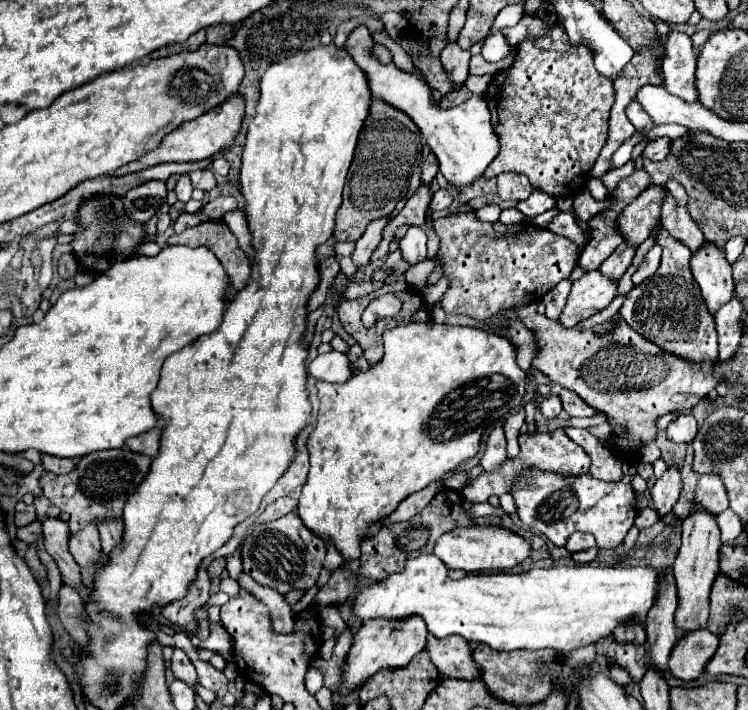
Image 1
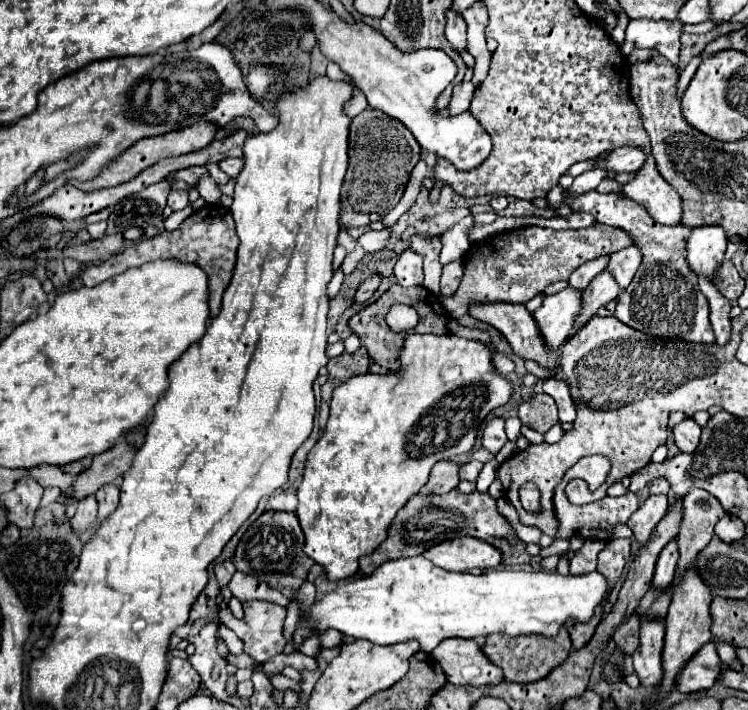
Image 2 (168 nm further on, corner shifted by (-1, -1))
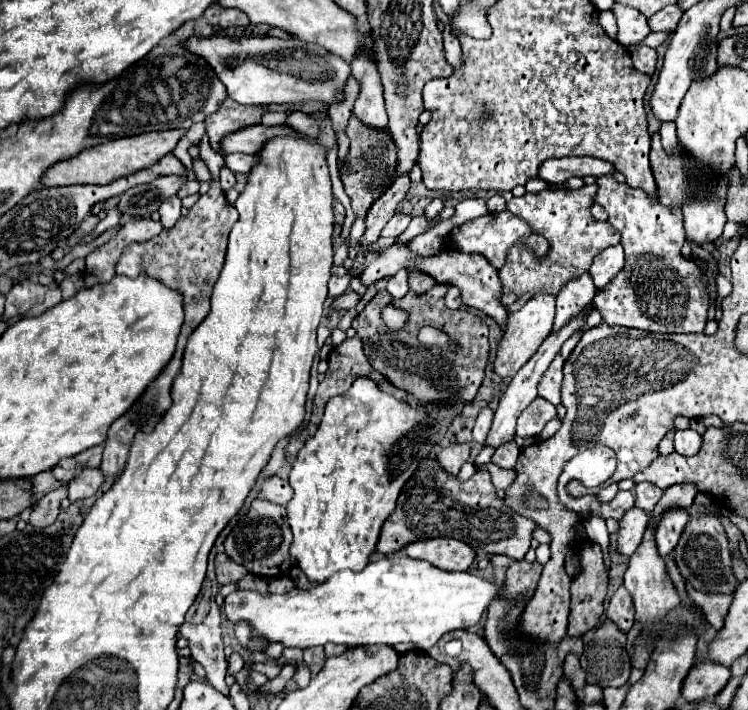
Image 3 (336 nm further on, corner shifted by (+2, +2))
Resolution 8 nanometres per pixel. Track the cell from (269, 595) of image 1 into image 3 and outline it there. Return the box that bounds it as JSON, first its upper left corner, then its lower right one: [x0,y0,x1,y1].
[303,646,325,676]

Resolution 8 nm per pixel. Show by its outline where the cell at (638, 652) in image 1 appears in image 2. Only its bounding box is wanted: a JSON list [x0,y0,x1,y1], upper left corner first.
[613,615,639,655]

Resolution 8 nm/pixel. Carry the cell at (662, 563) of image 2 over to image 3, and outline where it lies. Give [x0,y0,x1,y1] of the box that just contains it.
[656,508,688,556]

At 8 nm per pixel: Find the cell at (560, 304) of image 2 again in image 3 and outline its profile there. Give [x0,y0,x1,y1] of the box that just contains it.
[492,294,556,378]

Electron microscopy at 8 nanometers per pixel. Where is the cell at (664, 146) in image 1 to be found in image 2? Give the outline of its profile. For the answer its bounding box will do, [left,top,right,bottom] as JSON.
[599,145,645,173]

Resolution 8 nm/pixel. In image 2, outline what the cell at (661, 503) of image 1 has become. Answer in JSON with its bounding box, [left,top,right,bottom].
[627,495,669,545]

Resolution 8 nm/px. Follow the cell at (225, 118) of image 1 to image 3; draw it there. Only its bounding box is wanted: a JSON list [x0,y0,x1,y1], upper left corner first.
[42,130,184,186]

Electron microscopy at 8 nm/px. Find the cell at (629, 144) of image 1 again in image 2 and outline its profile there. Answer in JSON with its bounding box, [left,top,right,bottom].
[569,167,609,197]

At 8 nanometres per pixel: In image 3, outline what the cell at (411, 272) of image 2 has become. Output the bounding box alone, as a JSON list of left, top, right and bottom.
[386,270,408,300]

